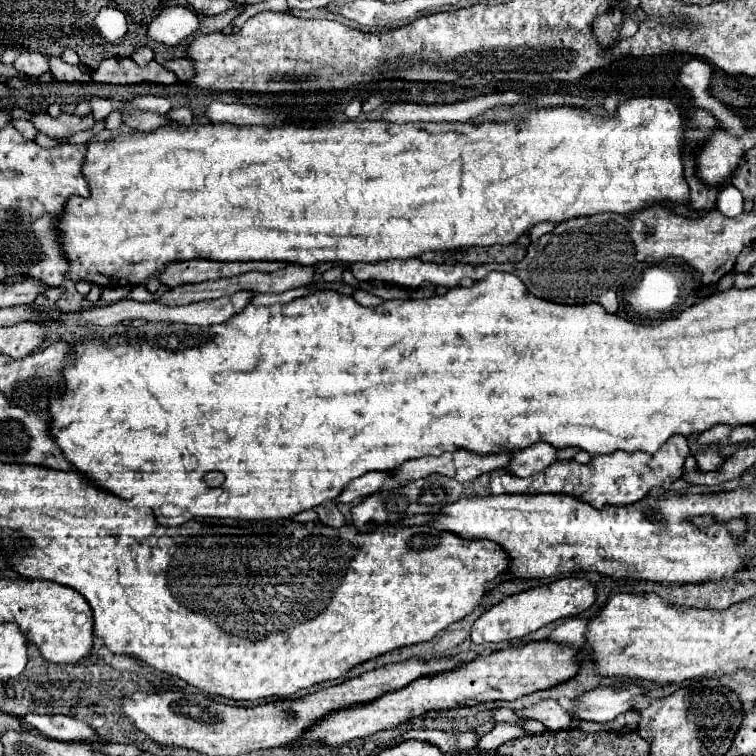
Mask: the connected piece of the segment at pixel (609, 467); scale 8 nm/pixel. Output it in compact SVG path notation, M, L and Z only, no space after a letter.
M672 436L654 454L648 452L614 452L598 454L588 464L574 460L552 462L542 474L532 478L512 478L506 470L496 470L496 494L570 494L594 508L626 506L648 496L652 488L670 490L672 482L684 474L684 460L690 454L684 436Z

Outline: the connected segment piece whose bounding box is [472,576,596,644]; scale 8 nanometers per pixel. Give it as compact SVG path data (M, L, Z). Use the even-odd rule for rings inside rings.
M576 576L564 577L555 582L540 585L538 588L530 588L486 610L472 624L472 642L484 644L484 642L506 642L506 640L522 638L560 618L578 616L580 612L588 610L594 602L596 602L596 588L588 580Z

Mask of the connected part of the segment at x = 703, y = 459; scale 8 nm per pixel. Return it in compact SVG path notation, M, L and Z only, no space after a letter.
M704 448L696 454L696 468L700 472L714 472L714 470L720 470L724 464L724 456L718 452L718 450L712 450L712 448Z

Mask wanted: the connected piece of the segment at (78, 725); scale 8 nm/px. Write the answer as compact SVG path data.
M28 712L24 716L26 726L38 730L40 734L52 738L52 740L62 740L62 742L76 742L76 740L92 740L96 742L98 736L88 728L88 724L80 720L72 720L70 716L42 716L36 712Z

